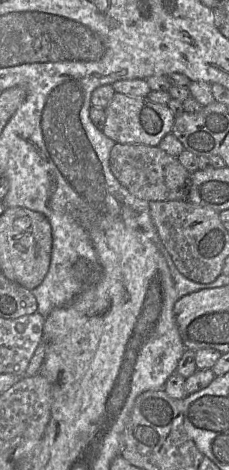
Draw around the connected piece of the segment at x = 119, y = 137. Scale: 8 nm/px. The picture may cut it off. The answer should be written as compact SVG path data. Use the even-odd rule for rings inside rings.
M117 92L104 111L105 124L102 132L115 143L121 144L158 146L163 137L171 133L175 120L175 116L167 104L154 103L147 96L132 97Z

